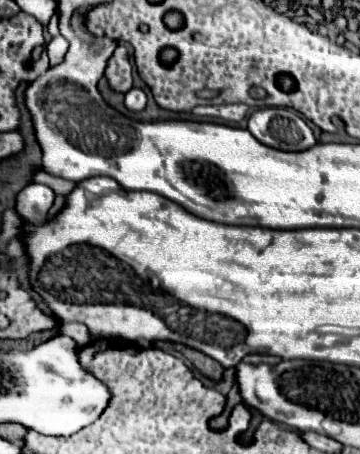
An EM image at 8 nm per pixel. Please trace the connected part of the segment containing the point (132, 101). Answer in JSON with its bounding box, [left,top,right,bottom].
[124,89,146,111]

